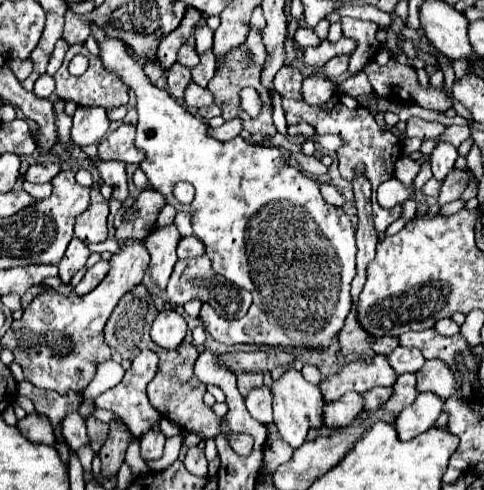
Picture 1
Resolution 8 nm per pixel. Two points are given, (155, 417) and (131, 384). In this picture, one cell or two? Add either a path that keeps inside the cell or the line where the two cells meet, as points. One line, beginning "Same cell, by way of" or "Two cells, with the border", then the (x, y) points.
Same cell, by way of (145, 406)

